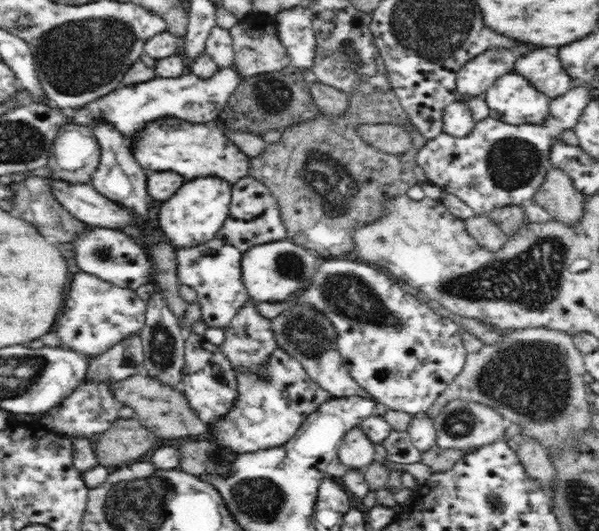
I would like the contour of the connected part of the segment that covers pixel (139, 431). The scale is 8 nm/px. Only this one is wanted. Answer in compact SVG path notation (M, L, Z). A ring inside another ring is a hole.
M132 417L119 418L111 429L99 435L95 451L102 465L114 467L159 448L157 436Z

